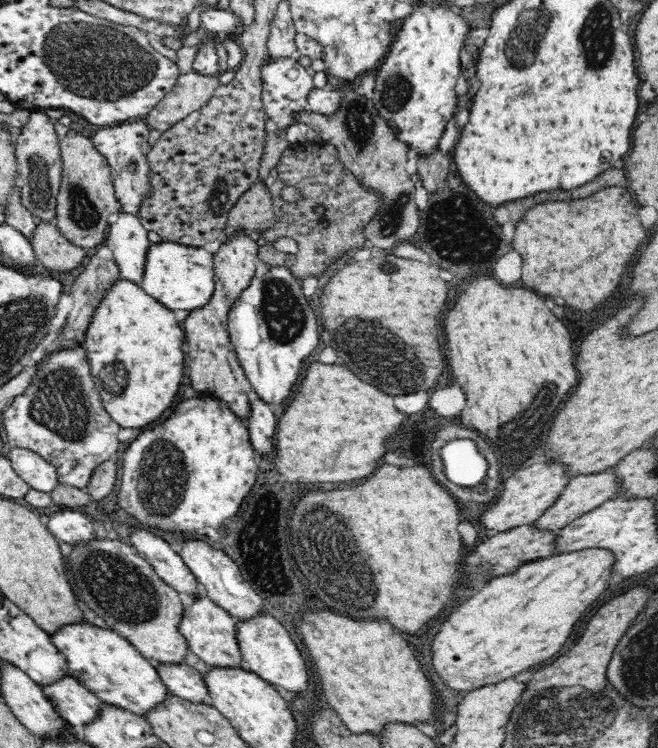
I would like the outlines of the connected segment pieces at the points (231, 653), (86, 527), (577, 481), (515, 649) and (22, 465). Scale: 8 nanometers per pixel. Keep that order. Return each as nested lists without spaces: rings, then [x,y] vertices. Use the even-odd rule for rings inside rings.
[[[202,592],[194,598],[187,598],[184,602],[182,618],[178,630],[186,639],[187,646],[210,667],[242,667],[241,650],[236,642],[235,630],[237,620],[230,616],[219,604],[208,598]]]
[[[58,509],[50,513],[46,527],[59,542],[72,546],[96,539],[92,521],[82,512],[73,509]]]
[[[612,467],[604,472],[598,472],[598,474],[576,475],[572,477],[569,483],[562,489],[561,495],[557,498],[557,501],[554,502],[552,506],[549,506],[534,524],[536,524],[535,526],[540,530],[556,532],[556,530],[571,524],[583,514],[594,510],[594,508],[600,506],[603,502],[616,498],[619,493],[620,485],[621,480],[617,478]]]
[[[584,548],[555,554],[550,558],[526,562],[516,572],[494,577],[484,588],[466,600],[462,606],[442,622],[440,630],[432,638],[432,666],[440,680],[454,692],[470,692],[480,686],[498,684],[506,678],[514,678],[524,670],[532,669],[535,664],[552,658],[568,642],[568,636],[574,634],[576,624],[584,612],[602,596],[608,584],[614,582],[611,576],[615,556],[605,548]]]
[[[14,447],[7,455],[14,470],[32,489],[50,493],[60,483],[57,468],[34,451]]]

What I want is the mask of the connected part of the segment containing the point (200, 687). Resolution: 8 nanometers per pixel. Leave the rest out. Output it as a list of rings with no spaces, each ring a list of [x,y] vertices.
[[[152,661],[168,693],[194,703],[206,703],[210,705],[210,695],[207,692],[206,683],[200,672],[190,667],[187,663],[164,664]]]

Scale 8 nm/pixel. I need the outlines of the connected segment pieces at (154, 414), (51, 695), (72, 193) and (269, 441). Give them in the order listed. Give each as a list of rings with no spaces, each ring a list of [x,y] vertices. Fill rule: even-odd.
[[[120,279],[104,293],[100,306],[94,312],[92,322],[85,332],[86,357],[91,376],[114,422],[124,428],[142,428],[155,424],[156,420],[176,402],[176,394],[180,382],[184,382],[182,364],[186,361],[180,344],[185,340],[182,325],[176,320],[172,310],[146,294],[139,284],[130,280]]]
[[[73,675],[60,677],[57,681],[42,685],[41,689],[60,713],[60,717],[75,729],[82,729],[94,722],[104,703]]]
[[[70,127],[67,134],[59,140],[61,159],[63,160],[63,171],[61,174],[61,185],[57,196],[55,222],[58,230],[62,231],[64,237],[70,242],[89,252],[93,252],[96,246],[105,242],[109,230],[108,216],[120,209],[120,202],[114,192],[112,174],[106,157],[98,152],[92,139],[84,136],[80,129]]]
[[[254,396],[250,401],[250,414],[245,420],[251,445],[256,453],[266,456],[274,452],[274,430],[276,430],[276,418],[274,412],[264,400]]]

